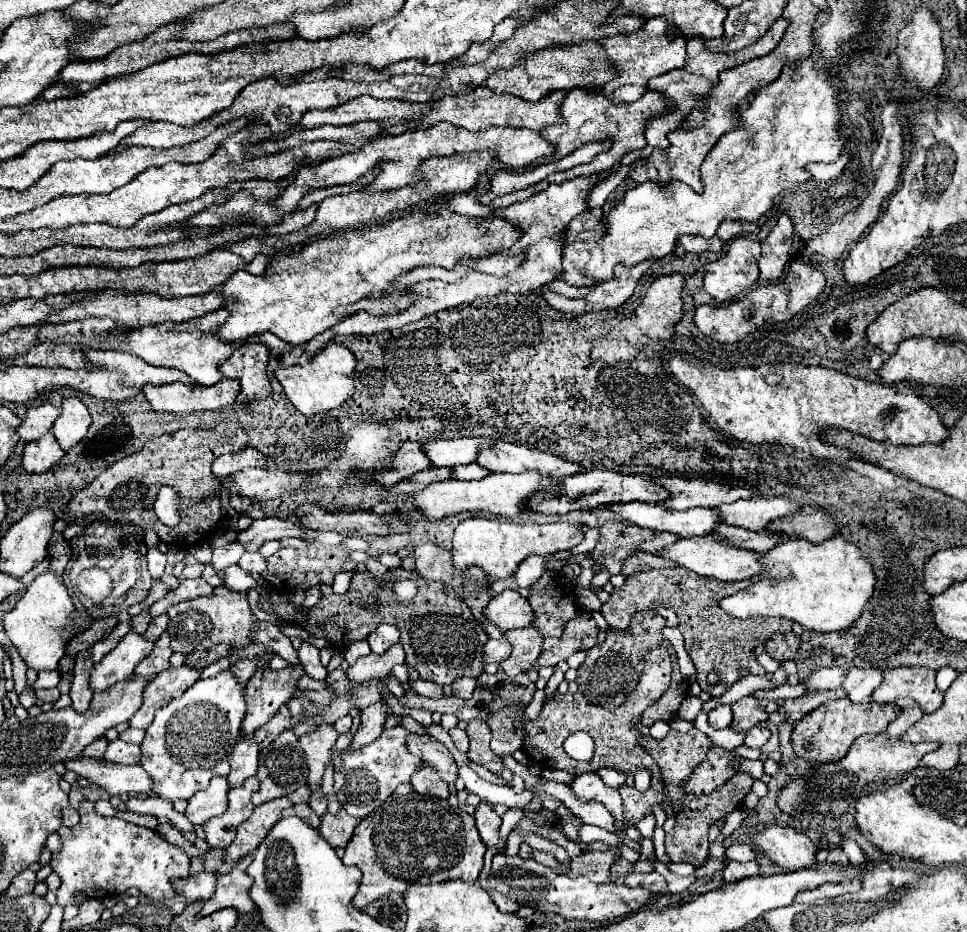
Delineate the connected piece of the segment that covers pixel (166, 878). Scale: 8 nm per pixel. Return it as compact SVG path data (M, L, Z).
M90 800L82 802L80 824L74 826L72 832L74 832L72 838L62 840L62 850L58 854L52 854L52 868L62 878L62 886L56 892L58 904L62 904L62 906L72 904L74 892L82 892L88 898L102 898L102 896L110 896L110 894L122 894L122 892L130 890L132 886L138 888L142 894L146 894L152 900L174 898L176 890L174 890L172 882L178 878L190 876L190 858L176 846L168 844L156 830L130 824L122 818L104 818L104 816L96 814L94 804Z

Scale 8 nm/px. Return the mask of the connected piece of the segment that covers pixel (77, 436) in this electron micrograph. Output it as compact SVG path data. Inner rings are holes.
M66 396L62 400L62 412L52 426L52 434L60 442L62 450L76 446L88 432L92 416L86 404L78 396Z

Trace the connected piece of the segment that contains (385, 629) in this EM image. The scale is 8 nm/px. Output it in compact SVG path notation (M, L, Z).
M380 624L366 640L374 654L384 654L392 644L400 640L400 630L392 624Z

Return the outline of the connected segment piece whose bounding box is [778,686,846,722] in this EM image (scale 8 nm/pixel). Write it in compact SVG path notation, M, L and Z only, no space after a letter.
M836 688L836 690L828 690L828 692L810 692L810 694L804 694L800 698L792 698L792 700L786 700L778 712L786 714L788 716L788 722L798 722L800 718L804 718L808 712L812 712L814 708L818 708L820 704L824 704L826 700L832 700L832 698L844 698L846 692L844 688Z

